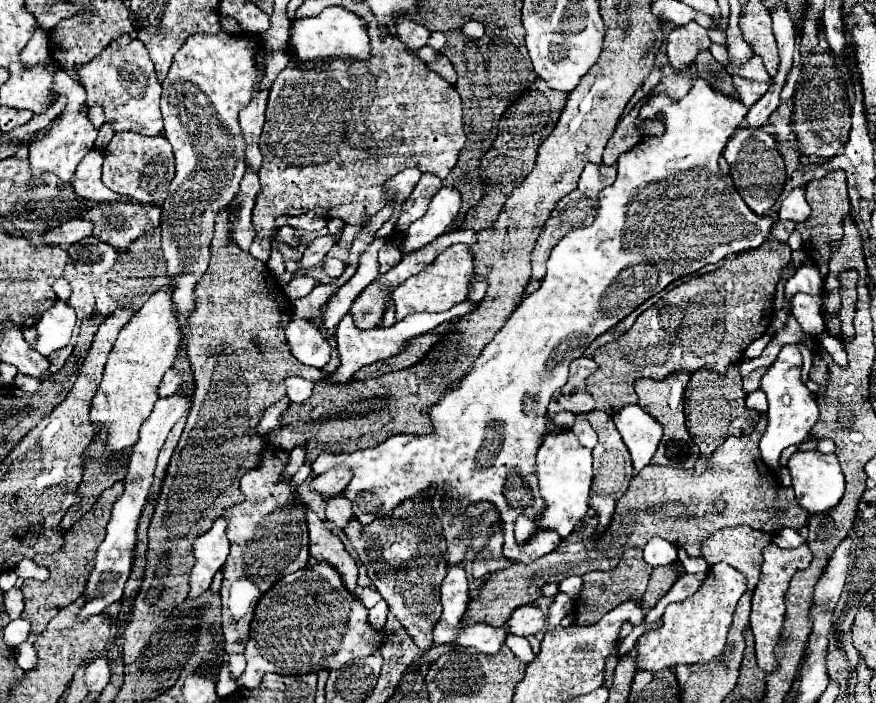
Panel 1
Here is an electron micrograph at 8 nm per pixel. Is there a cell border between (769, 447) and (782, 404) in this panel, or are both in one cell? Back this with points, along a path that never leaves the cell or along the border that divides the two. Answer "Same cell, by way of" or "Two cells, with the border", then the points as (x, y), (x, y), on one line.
Same cell, by way of (773, 425)

